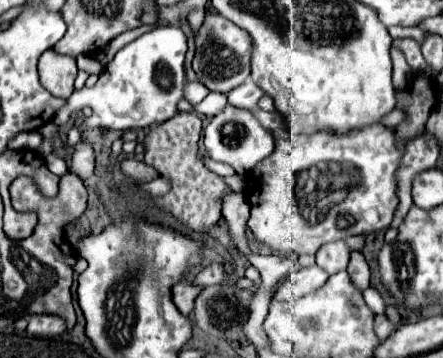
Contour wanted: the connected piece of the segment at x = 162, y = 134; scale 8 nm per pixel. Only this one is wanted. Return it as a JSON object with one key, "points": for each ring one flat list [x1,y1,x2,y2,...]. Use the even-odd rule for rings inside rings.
{"points":[[180,112,178,116,158,124,144,138,144,162,170,180,170,190,164,196,154,198,154,206,172,214,178,222,194,232,206,234,222,218,222,198,230,192,224,178,206,168,202,154,198,152,198,140,202,136,202,120,194,112]]}

